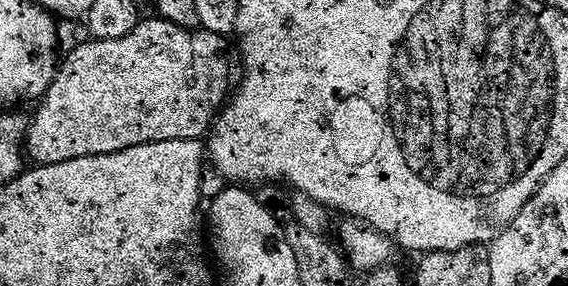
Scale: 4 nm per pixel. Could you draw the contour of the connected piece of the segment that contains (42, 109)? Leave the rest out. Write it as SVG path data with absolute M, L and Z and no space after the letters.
M146 18L139 19L138 25L132 30L128 30L128 34L124 34L124 38L104 38L103 40L96 40L93 38L86 38L83 44L78 44L70 53L61 57L60 63L55 67L54 77L52 82L48 86L48 90L37 101L36 107L38 109L34 112L34 117L29 117L26 125L26 138L24 141L24 152L27 157L30 156L35 165L39 164L51 164L52 162L64 162L68 158L80 158L81 156L95 156L96 154L108 154L109 152L115 152L116 150L124 150L125 148L131 148L132 146L140 146L141 144L147 144L148 142L160 142L161 140L196 140L205 137L210 131L210 125L215 116L218 115L220 109L223 107L224 101L228 96L228 88L226 92L226 79L230 76L230 64L226 61L226 40L225 35L217 32L207 32L205 30L195 30L192 28L185 28L184 26L177 25L176 22L168 21L161 18L153 18L154 20L146 20Z

